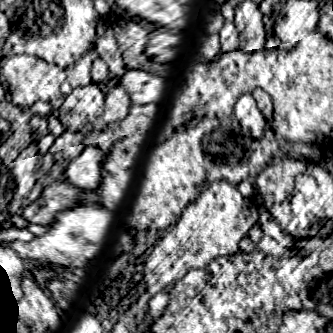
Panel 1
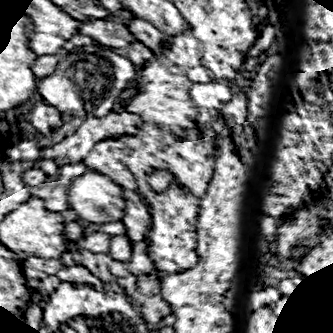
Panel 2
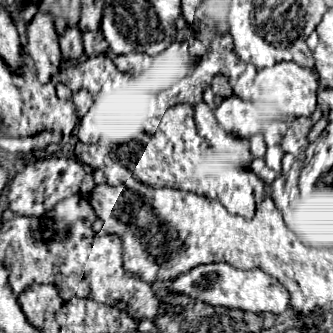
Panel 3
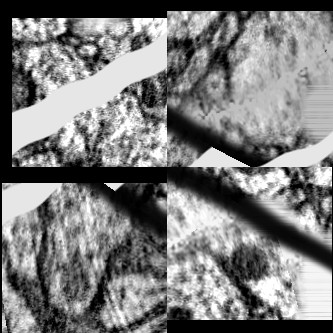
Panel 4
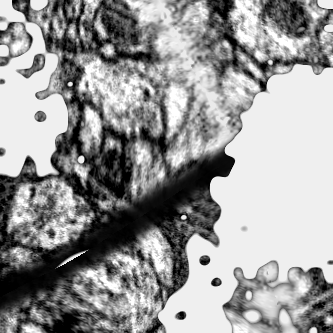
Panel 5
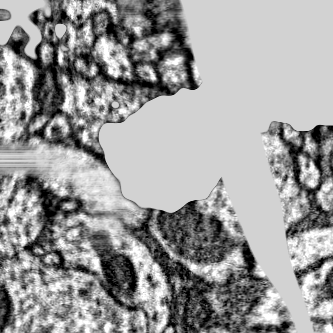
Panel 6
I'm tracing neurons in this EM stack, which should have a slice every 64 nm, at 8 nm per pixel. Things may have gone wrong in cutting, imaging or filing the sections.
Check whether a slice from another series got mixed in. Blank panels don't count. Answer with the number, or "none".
none

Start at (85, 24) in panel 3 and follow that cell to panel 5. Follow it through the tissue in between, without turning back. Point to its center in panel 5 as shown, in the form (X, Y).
(74, 2)

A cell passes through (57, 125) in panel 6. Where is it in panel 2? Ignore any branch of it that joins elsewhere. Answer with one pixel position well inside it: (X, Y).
(213, 95)

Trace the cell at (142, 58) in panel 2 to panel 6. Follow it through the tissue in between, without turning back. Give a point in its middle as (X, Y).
(46, 55)

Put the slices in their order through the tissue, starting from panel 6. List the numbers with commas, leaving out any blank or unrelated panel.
6, 4, 5, 1, 2, 3

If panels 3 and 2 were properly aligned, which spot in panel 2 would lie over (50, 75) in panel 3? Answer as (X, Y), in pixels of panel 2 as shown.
(192, 37)

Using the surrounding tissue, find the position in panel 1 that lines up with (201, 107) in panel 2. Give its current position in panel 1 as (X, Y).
(233, 117)

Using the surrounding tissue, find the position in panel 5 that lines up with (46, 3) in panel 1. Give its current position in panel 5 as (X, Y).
(279, 0)

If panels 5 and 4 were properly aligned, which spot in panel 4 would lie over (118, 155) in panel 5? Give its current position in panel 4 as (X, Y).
(266, 246)

